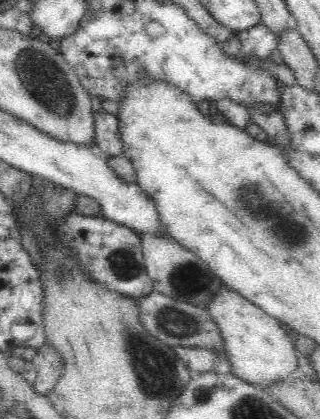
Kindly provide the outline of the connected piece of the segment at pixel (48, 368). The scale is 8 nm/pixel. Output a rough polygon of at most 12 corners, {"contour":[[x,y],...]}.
{"contour":[[47,342],[32,360],[38,394],[50,392],[64,365]]}

